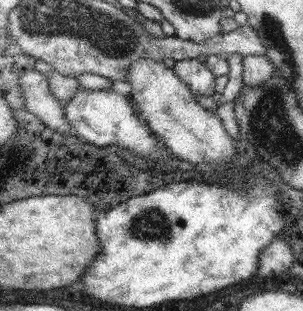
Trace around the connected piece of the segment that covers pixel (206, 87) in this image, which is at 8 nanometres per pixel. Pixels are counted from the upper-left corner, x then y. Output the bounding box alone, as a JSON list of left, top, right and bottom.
[172,59,213,95]

